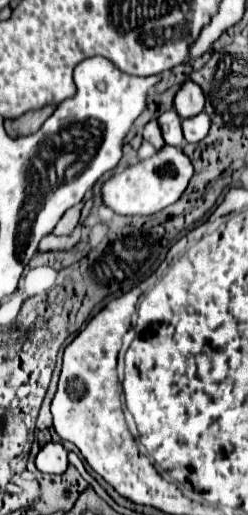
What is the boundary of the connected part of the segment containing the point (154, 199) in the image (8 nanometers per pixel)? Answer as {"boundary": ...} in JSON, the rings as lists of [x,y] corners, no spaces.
{"boundary":[[[165,145],[157,155],[115,173],[103,185],[103,203],[117,215],[153,215],[169,205],[173,205],[187,189],[193,177],[193,165],[189,157],[177,149]]]}

